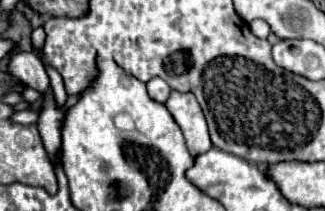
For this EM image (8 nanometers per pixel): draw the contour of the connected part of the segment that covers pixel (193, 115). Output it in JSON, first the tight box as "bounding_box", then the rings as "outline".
{"bounding_box":[165,93,213,157],"outline":[[[171,93],[167,99],[165,107],[181,127],[185,139],[187,139],[187,149],[193,157],[207,153],[213,145],[207,133],[207,123],[203,117],[203,111],[199,109],[199,103],[195,101],[193,93]]]}

